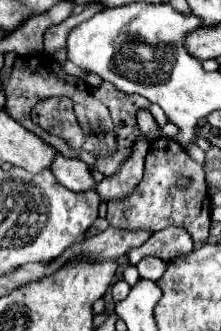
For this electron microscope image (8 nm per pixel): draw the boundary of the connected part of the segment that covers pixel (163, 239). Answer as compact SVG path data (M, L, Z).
M165 228L149 236L149 240L127 252L129 264L135 266L143 256L157 256L161 260L175 260L177 256L187 256L193 250L193 240L183 228Z

